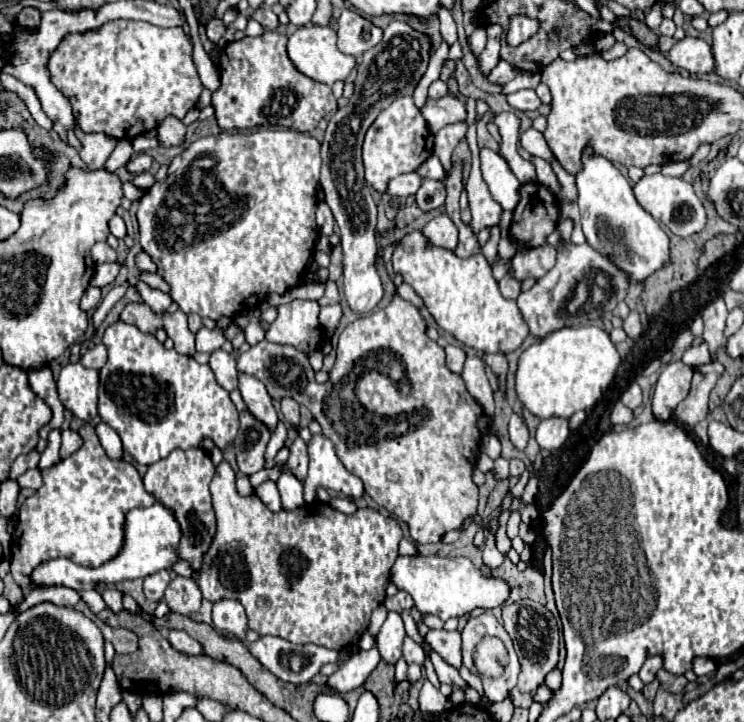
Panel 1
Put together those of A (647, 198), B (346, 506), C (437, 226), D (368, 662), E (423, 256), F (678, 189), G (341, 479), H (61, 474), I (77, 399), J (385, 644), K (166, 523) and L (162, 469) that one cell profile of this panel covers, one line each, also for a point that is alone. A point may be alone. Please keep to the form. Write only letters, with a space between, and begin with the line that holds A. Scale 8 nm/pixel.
A F
B
C
D
E
G
H
I
J
K
L

